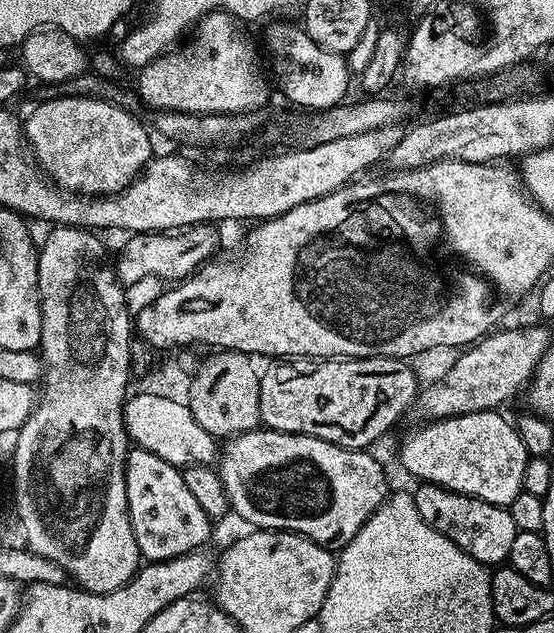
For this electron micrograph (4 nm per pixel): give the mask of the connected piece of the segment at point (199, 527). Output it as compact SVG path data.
M141 447L129 449L126 463L128 515L141 559L165 562L201 549L212 534L213 519L202 510L186 488L181 471Z

